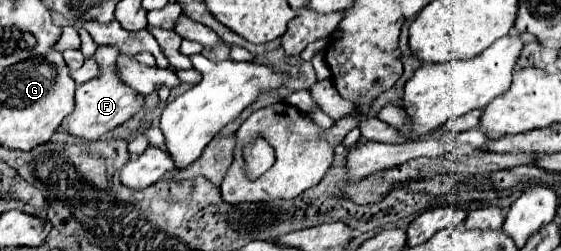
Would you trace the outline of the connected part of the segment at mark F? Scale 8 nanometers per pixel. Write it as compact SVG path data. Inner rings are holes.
M109 67L99 77L77 87L75 111L71 113L71 117L67 117L67 121L63 121L63 129L67 129L71 135L93 141L129 121L133 115L143 111L143 107L145 107L145 95L139 95L135 89L123 83L119 79L117 67Z

